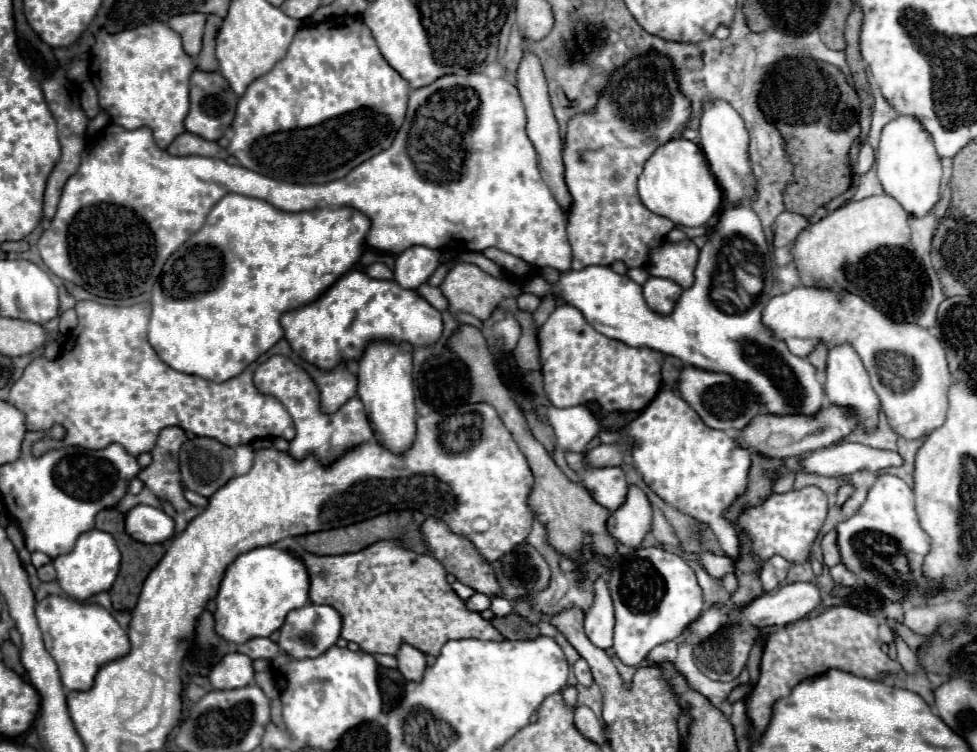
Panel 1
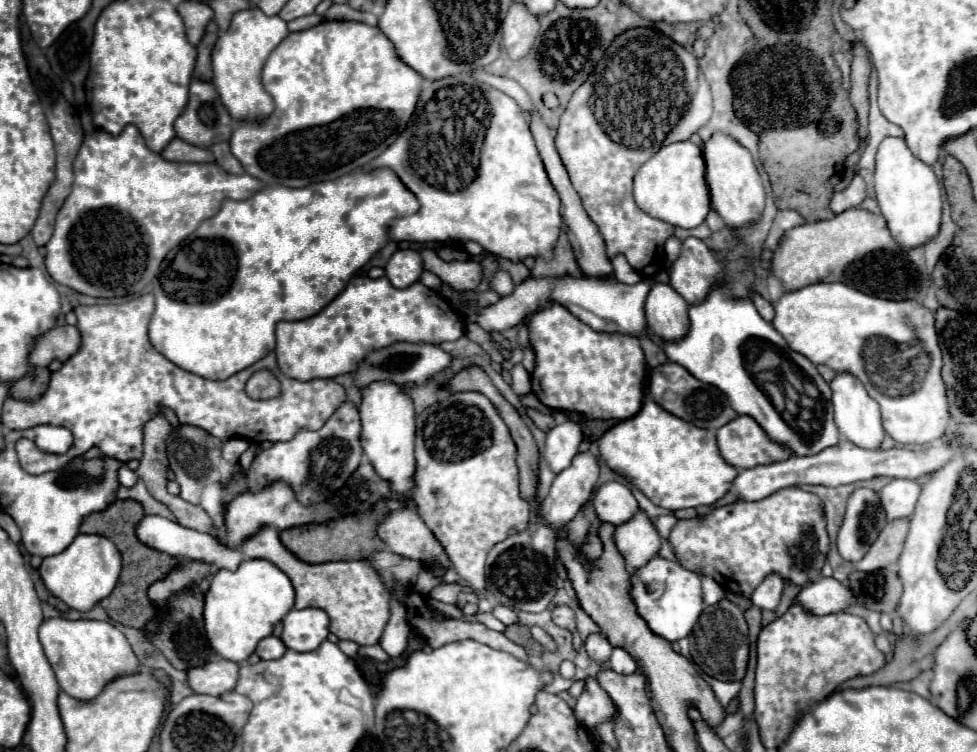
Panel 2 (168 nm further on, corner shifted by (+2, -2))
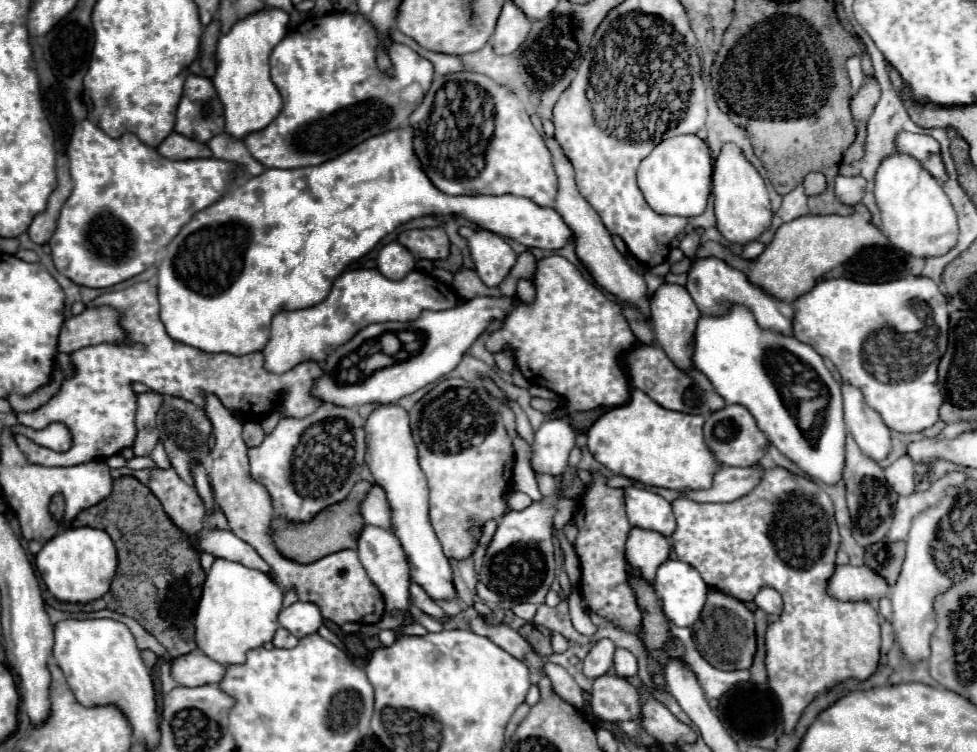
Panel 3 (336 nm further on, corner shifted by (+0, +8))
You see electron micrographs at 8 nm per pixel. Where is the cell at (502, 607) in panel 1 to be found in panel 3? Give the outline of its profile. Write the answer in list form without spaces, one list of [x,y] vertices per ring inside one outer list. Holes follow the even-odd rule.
[[[516,604],[514,608],[512,608],[512,612],[516,614],[516,616],[520,616],[522,620],[526,620],[526,622],[532,622],[532,618],[534,618],[534,614],[536,614],[536,604]]]

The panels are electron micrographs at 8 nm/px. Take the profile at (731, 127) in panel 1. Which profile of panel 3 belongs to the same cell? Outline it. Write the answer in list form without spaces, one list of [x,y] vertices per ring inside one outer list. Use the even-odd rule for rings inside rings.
[[[726,142],[718,158],[714,160],[712,194],[714,194],[714,210],[718,220],[716,226],[726,240],[734,244],[748,244],[770,226],[772,210],[770,210],[766,184],[760,172],[748,162],[742,148],[732,142]]]

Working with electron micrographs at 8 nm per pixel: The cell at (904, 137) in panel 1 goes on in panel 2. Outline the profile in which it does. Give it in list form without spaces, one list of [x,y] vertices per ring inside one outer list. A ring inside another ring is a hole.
[[[886,138],[876,154],[874,192],[878,208],[888,224],[892,238],[900,248],[910,250],[928,244],[940,232],[942,218],[942,190],[932,168],[918,160],[902,138]]]

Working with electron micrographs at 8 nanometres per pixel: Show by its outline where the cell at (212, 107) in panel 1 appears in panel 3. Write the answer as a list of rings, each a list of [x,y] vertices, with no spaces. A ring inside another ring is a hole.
[[[190,74],[176,110],[174,130],[198,142],[224,132],[224,108],[210,78]]]

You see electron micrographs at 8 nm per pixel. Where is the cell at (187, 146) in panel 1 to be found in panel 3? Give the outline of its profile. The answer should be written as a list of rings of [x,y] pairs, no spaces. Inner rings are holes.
[[[172,132],[160,146],[158,152],[170,160],[188,160],[188,158],[210,158],[212,152],[206,144],[198,144],[178,132]]]

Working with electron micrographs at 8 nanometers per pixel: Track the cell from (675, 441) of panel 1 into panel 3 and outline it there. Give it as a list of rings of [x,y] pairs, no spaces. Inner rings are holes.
[[[632,390],[630,402],[624,406],[610,408],[604,416],[600,416],[592,428],[588,430],[588,448],[592,456],[604,464],[610,472],[622,474],[626,478],[632,478],[636,482],[648,484],[648,486],[658,486],[658,488],[670,488],[670,490],[706,490],[712,486],[714,472],[720,468],[718,462],[714,460],[714,454],[710,448],[706,448],[706,440],[702,440],[702,424],[704,416],[694,416],[694,414],[682,414],[674,410],[666,410],[650,396],[646,396],[642,390]]]

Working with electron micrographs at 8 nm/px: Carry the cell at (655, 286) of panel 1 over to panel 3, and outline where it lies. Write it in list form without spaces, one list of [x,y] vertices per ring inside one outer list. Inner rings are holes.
[[[668,282],[660,284],[660,288],[650,298],[650,318],[652,318],[652,326],[654,326],[656,344],[664,348],[668,358],[674,360],[674,364],[678,368],[692,366],[692,360],[690,360],[692,346],[690,344],[694,340],[694,330],[696,330],[696,320],[700,318],[700,310],[696,308],[696,304],[690,298],[690,294],[686,292],[686,288],[680,284],[668,284]]]

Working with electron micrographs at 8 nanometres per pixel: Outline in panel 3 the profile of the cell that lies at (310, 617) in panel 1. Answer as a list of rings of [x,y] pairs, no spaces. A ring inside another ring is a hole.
[[[294,602],[292,606],[288,606],[280,612],[278,620],[280,620],[282,628],[286,628],[290,634],[294,634],[298,638],[318,632],[318,628],[324,622],[320,608],[310,602]]]

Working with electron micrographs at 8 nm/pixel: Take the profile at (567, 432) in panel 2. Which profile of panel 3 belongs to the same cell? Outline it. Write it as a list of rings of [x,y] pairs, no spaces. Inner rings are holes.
[[[566,418],[546,420],[534,436],[532,468],[534,472],[548,472],[558,476],[568,466],[570,450],[576,444],[576,432]]]

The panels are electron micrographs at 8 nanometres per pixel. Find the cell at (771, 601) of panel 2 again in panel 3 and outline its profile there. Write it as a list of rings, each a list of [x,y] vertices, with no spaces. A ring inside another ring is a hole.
[[[770,586],[760,588],[760,592],[754,598],[754,604],[758,608],[762,608],[766,614],[776,614],[778,616],[782,612],[782,596]]]

